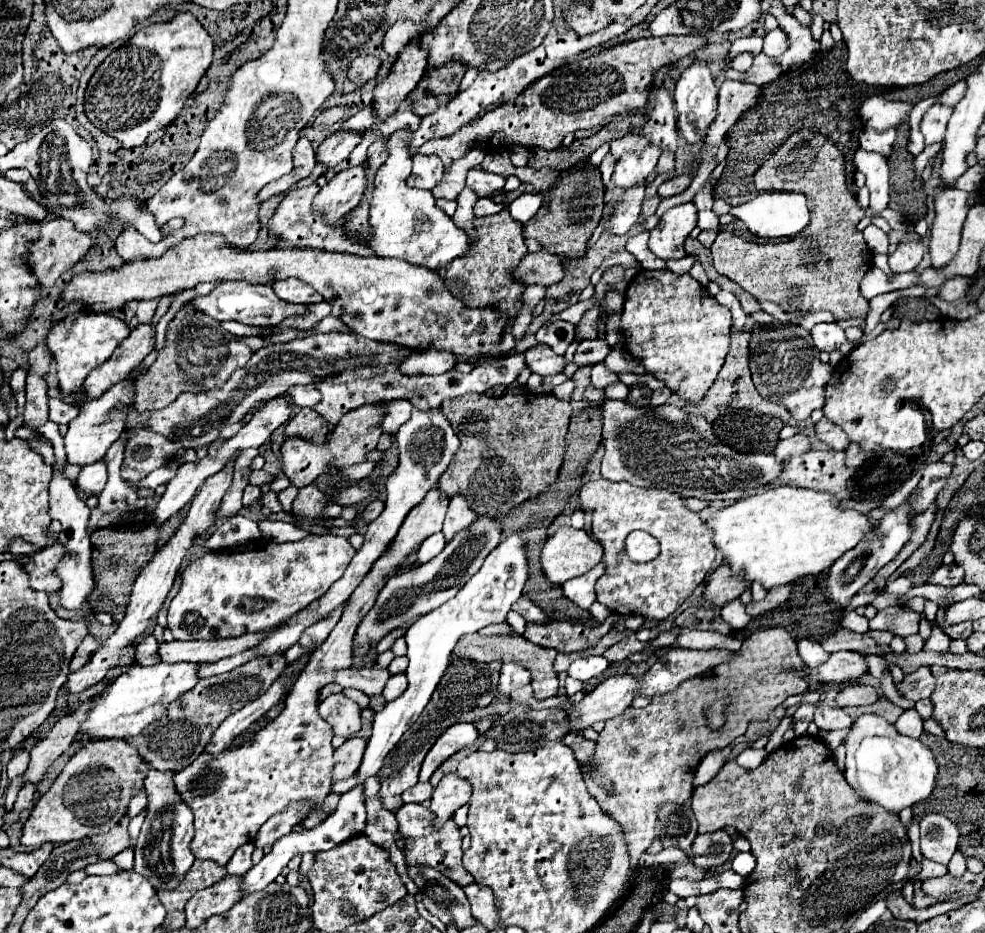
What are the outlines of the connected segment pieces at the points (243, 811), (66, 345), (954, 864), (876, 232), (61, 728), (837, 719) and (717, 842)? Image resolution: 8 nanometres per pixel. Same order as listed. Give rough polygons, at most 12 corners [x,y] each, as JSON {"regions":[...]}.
{"regions":[[[433,485],[309,657],[285,707],[241,747],[175,773],[197,859],[227,865],[291,801],[331,793],[319,691],[395,567],[441,531]],[[79,311],[49,333],[59,391],[85,399],[83,381],[109,361],[129,327]],[[955,851],[947,866],[953,877],[965,873],[965,857]],[[870,224],[862,233],[870,251],[888,255],[885,232]],[[89,701],[59,719],[31,749],[25,783],[39,783],[87,719]],[[819,705],[813,721],[819,729],[849,729],[853,719],[841,707]],[[723,829],[697,835],[695,865],[703,869],[727,863],[733,839]]]}

